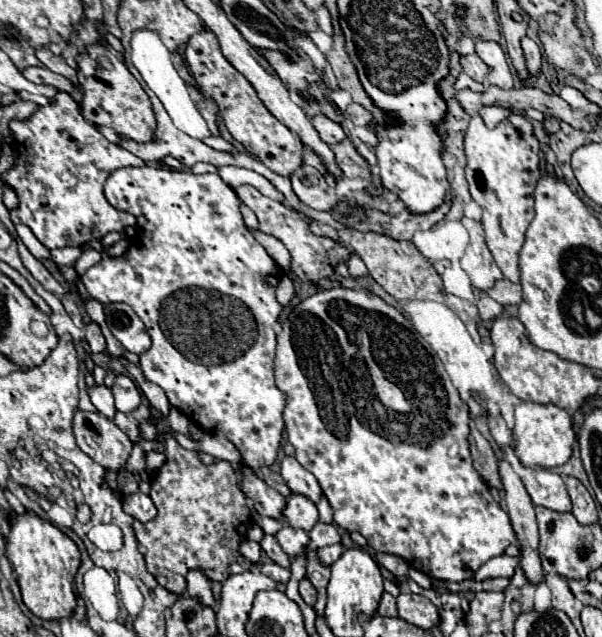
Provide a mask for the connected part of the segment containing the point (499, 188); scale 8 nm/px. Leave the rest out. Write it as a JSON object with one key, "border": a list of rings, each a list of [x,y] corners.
{"border":[[[511,113],[495,129],[487,129],[483,119],[475,115],[465,131],[465,179],[473,201],[483,209],[485,239],[493,259],[503,275],[513,283],[519,283],[519,249],[525,243],[525,231],[535,217],[531,195],[541,179],[537,153],[539,141],[533,133],[533,125],[521,113]]]}

